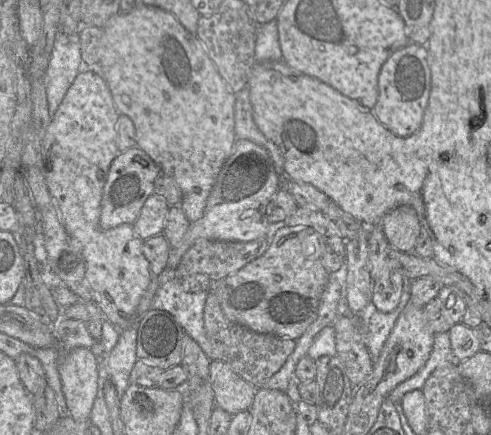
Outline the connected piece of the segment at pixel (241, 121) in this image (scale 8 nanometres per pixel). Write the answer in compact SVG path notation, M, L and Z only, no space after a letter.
M248 86L235 93L234 121L236 139L248 139L266 148L272 157L277 173L283 179L284 162L282 153L278 146L268 139L255 123Z

